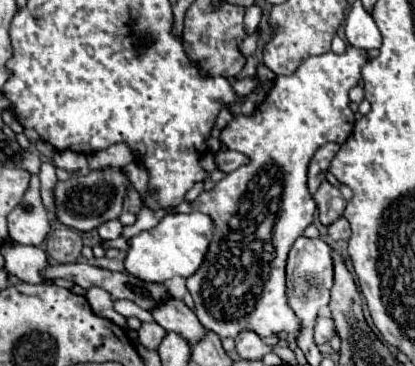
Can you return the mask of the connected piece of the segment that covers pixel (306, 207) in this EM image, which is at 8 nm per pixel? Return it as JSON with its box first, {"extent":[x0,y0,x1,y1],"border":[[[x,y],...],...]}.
{"extent":[174,45,366,337],"border":[[[348,45],[344,55],[336,55],[332,51],[316,57],[304,59],[298,71],[290,77],[276,77],[274,87],[268,91],[262,105],[256,107],[254,115],[234,115],[234,121],[220,133],[220,139],[210,139],[210,151],[218,151],[220,145],[228,149],[240,151],[250,157],[250,163],[228,173],[222,181],[216,183],[212,191],[204,191],[196,201],[182,201],[174,211],[206,213],[212,223],[212,241],[208,245],[204,263],[200,269],[186,279],[188,291],[196,303],[196,317],[200,323],[214,331],[218,337],[236,337],[240,331],[254,331],[260,337],[268,337],[272,333],[298,333],[300,319],[292,313],[286,299],[284,285],[284,265],[288,259],[288,249],[304,233],[304,229],[312,223],[316,203],[306,187],[306,169],[318,147],[328,141],[346,141],[354,129],[354,113],[350,109],[348,93],[360,81],[360,69],[366,63],[366,51]]]}

